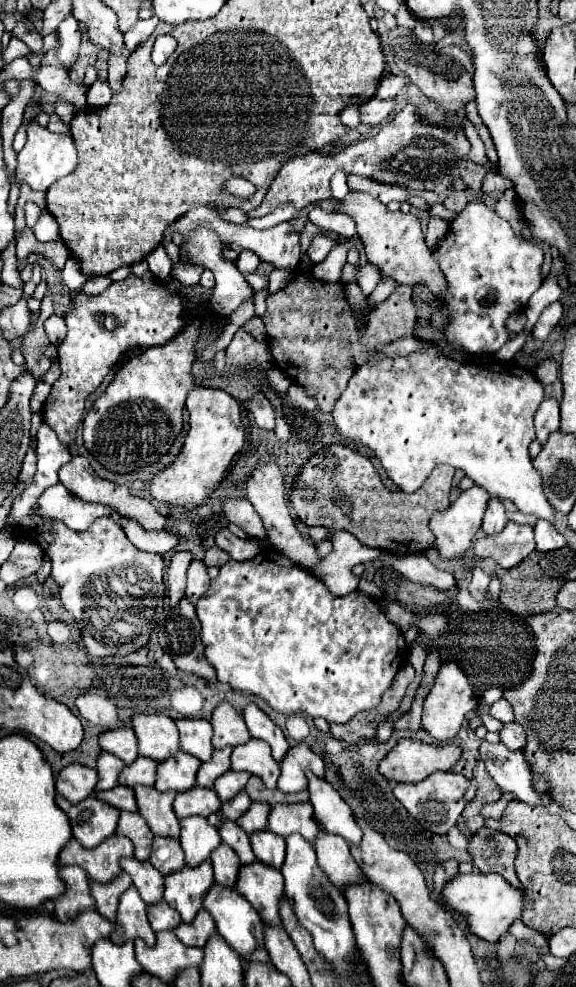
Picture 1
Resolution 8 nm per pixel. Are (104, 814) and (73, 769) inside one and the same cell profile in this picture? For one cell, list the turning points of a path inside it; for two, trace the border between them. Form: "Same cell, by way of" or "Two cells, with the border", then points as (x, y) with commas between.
Two cells, with the border (57, 795), (63, 796), (66, 800), (68, 800), (68, 802), (71, 802), (72, 804), (79, 804), (82, 800), (88, 798), (88, 796), (94, 794)

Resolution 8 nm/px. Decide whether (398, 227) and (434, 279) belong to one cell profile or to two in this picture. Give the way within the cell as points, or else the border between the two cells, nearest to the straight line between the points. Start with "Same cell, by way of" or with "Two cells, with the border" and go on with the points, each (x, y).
Same cell, by way of (400, 245)

